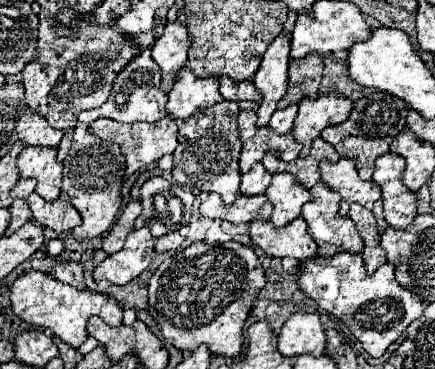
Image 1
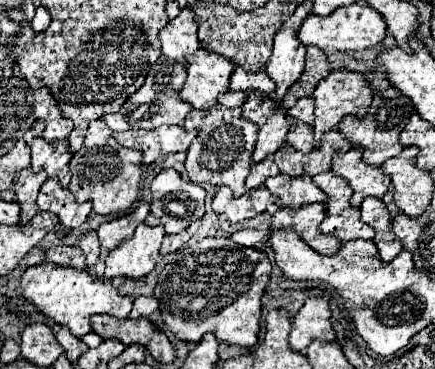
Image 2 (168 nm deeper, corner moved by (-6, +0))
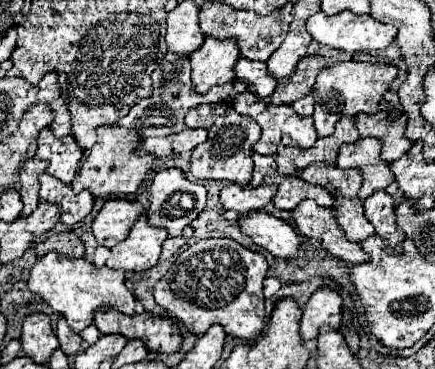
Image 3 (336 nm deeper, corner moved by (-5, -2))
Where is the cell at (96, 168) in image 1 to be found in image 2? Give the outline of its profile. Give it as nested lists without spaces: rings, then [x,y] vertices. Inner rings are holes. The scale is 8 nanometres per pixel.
[[[94,120],[88,126],[88,134],[84,138],[82,148],[70,160],[72,180],[68,184],[68,190],[74,194],[78,202],[90,200],[94,214],[100,216],[124,214],[138,198],[138,184],[142,174],[140,160],[142,154],[138,150],[122,148],[114,140],[112,130],[102,120]]]

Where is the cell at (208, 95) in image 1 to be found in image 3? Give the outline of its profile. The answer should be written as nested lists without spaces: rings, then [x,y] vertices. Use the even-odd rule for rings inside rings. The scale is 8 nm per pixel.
[[[207,36],[203,46],[191,54],[193,86],[197,92],[207,92],[211,86],[225,84],[235,78],[233,66],[239,60],[239,48],[233,38],[217,40]]]

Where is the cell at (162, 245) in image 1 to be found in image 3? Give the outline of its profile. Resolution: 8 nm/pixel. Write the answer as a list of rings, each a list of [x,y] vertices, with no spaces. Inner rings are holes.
[[[169,236],[169,238],[163,242],[161,260],[167,260],[169,256],[173,256],[173,252],[177,252],[185,242],[187,242],[187,238],[185,238],[185,236],[179,236],[179,238],[171,238],[171,236]]]

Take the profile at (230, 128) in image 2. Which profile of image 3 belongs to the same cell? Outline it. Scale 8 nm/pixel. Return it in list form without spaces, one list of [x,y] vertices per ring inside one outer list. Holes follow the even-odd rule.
[[[231,102],[219,104],[201,104],[187,112],[185,126],[189,128],[205,128],[209,138],[205,144],[197,146],[191,156],[191,174],[195,178],[213,178],[213,180],[227,180],[233,184],[249,184],[253,174],[253,144],[259,140],[259,126],[249,116],[241,116],[235,112]]]

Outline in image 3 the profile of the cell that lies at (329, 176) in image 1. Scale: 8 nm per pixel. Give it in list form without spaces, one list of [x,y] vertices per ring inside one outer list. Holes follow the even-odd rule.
[[[359,138],[353,144],[341,144],[337,166],[347,170],[359,166],[363,172],[363,186],[359,198],[365,200],[373,192],[387,188],[395,176],[389,170],[389,164],[381,158],[381,140],[379,138]]]

